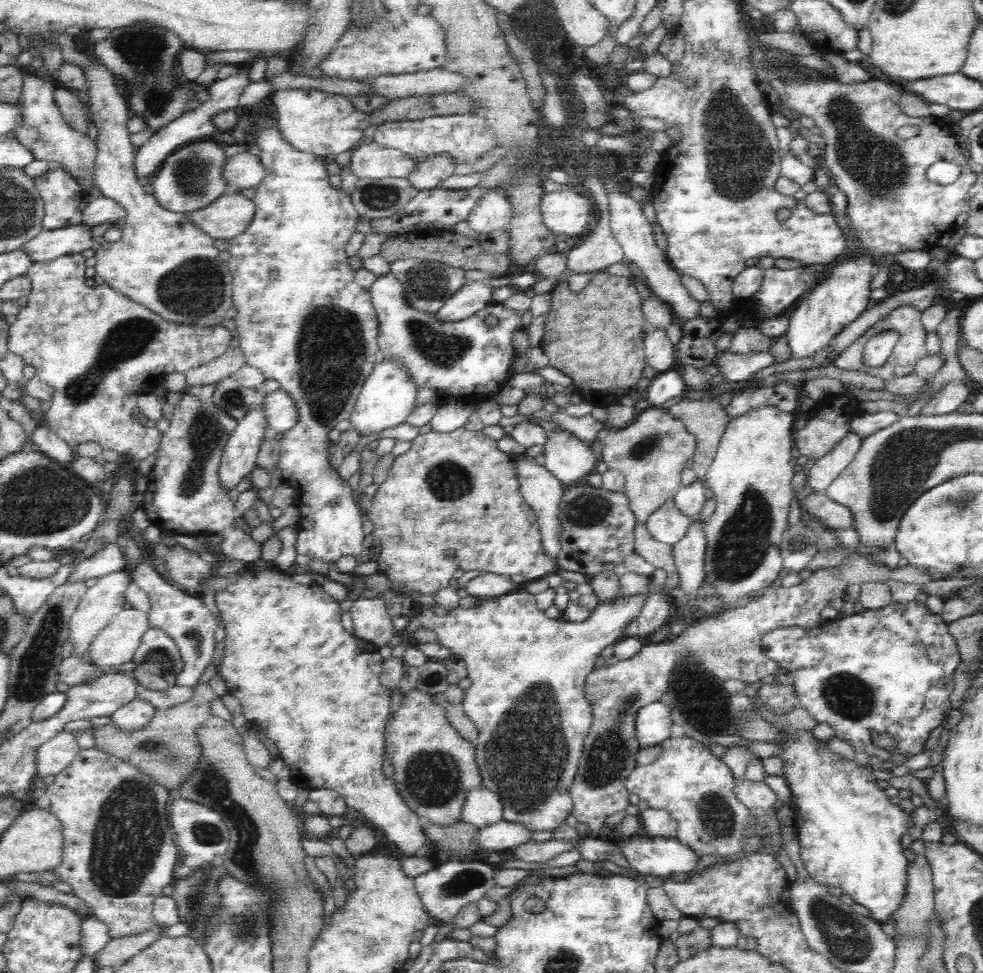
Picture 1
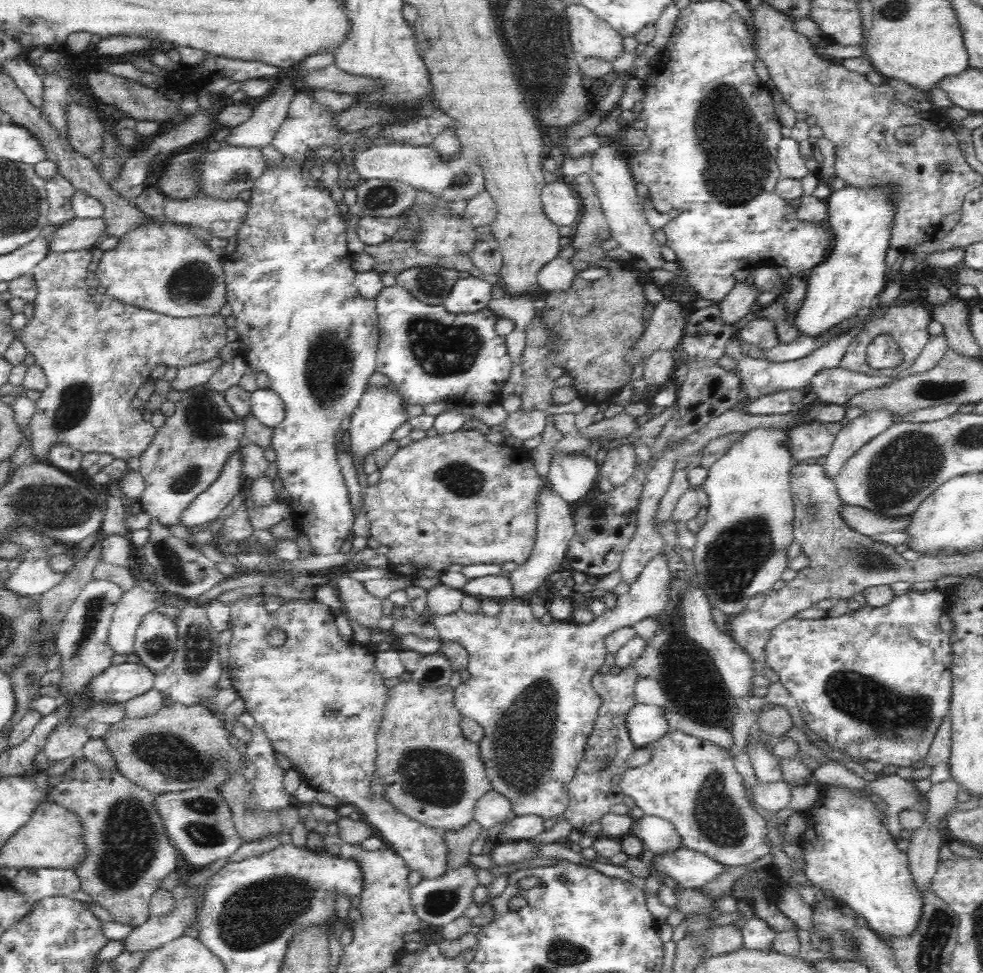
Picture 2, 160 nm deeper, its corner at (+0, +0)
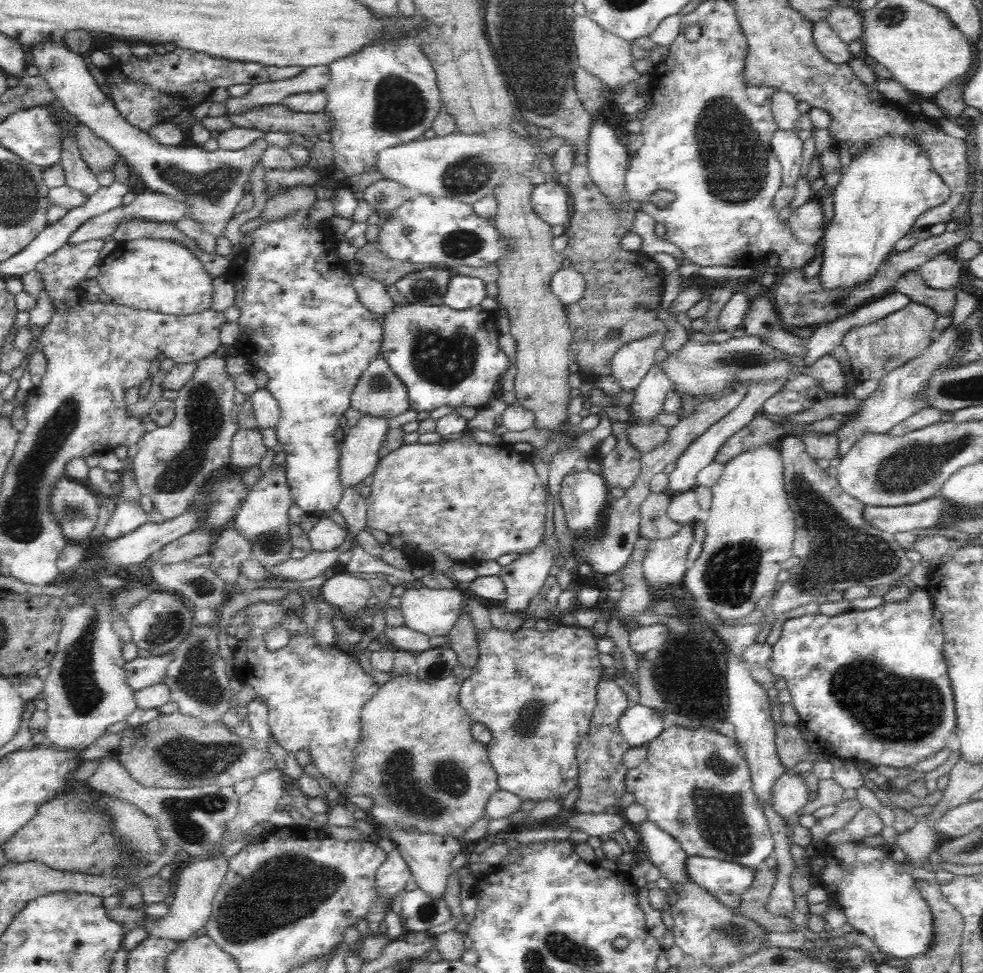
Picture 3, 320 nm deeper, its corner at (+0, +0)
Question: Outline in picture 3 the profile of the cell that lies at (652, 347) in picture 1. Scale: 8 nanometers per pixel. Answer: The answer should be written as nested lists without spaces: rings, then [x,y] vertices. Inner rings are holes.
[[[652,366],[648,374],[633,390],[630,404],[630,422],[640,425],[659,423],[658,415],[664,408],[666,395],[672,391],[672,383],[660,366]]]

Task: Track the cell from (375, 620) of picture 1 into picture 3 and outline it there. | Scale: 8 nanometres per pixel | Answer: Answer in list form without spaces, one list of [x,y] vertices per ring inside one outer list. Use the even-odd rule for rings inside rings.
[[[337,573],[324,580],[319,596],[320,600],[338,606],[342,613],[351,615],[365,609],[371,594],[366,579],[350,573]]]

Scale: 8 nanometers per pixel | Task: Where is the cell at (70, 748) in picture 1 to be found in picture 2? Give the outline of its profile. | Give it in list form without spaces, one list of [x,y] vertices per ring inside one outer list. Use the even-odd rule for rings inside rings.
[[[93,578],[90,582],[86,583],[86,586],[83,586],[80,594],[78,594],[76,600],[66,610],[64,618],[62,618],[60,628],[55,637],[56,650],[60,655],[60,680],[56,682],[56,691],[60,691],[61,695],[58,697],[58,704],[60,706],[67,706],[71,710],[71,714],[69,715],[71,720],[68,723],[60,724],[54,730],[54,733],[50,734],[46,745],[43,746],[44,754],[50,762],[59,762],[72,756],[80,757],[83,755],[85,746],[92,740],[90,733],[88,733],[92,724],[100,722],[114,725],[126,718],[126,707],[124,707],[124,703],[98,701],[98,699],[92,697],[92,692],[90,692],[90,681],[93,681],[99,674],[102,674],[109,666],[114,665],[112,664],[112,658],[114,658],[115,652],[109,645],[109,628],[112,622],[114,608],[116,608],[122,592],[120,587],[115,583]]]

